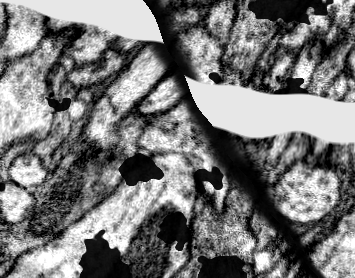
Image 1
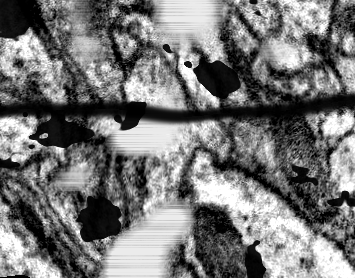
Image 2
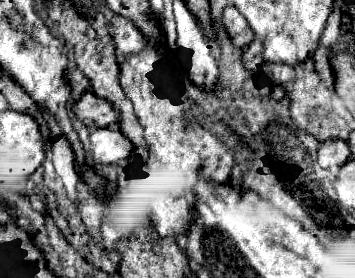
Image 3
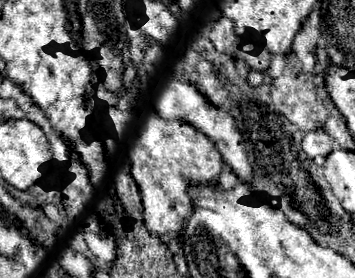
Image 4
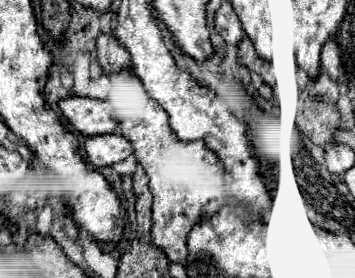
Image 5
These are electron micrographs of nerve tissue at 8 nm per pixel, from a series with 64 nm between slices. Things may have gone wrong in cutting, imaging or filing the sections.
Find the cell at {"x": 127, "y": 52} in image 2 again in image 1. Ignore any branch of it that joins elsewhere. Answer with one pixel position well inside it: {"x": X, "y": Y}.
{"x": 220, "y": 18}

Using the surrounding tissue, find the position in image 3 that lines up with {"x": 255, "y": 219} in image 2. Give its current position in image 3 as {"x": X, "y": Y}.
{"x": 260, "y": 236}

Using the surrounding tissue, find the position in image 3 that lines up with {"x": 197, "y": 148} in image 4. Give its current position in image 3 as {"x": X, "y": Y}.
{"x": 214, "y": 161}

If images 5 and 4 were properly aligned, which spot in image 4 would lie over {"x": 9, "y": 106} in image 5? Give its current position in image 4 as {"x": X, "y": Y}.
{"x": 47, "y": 108}

